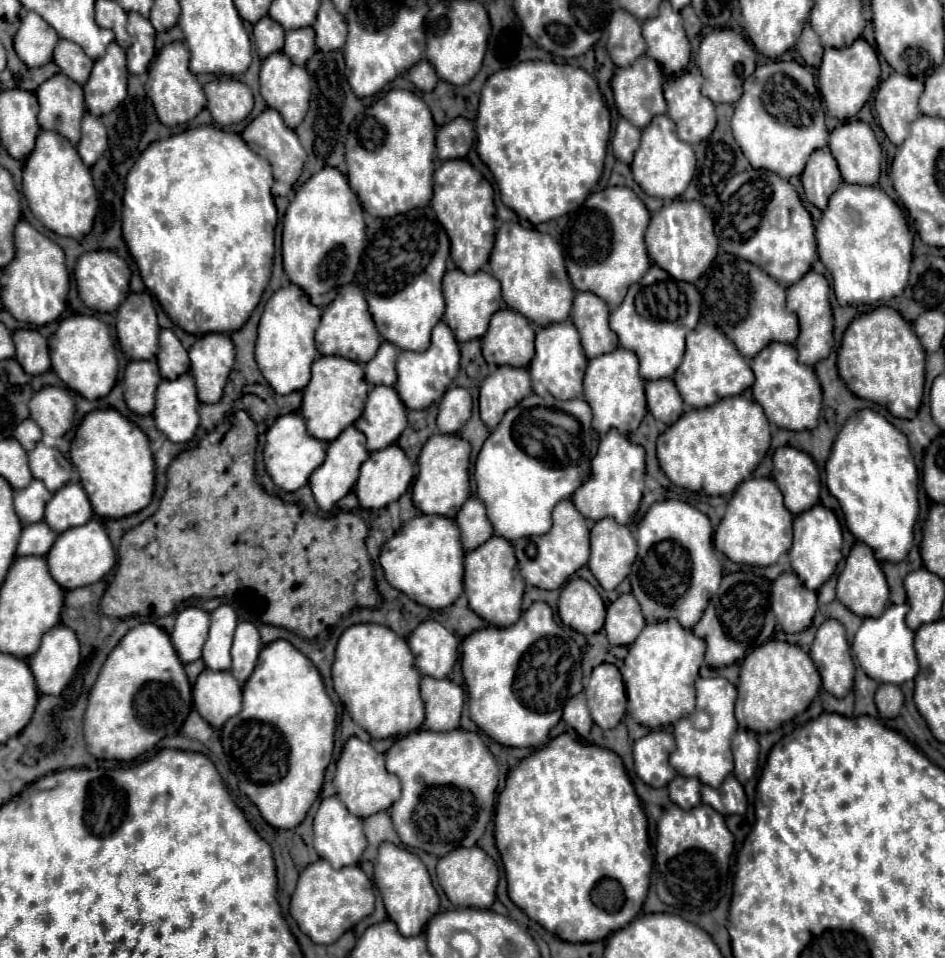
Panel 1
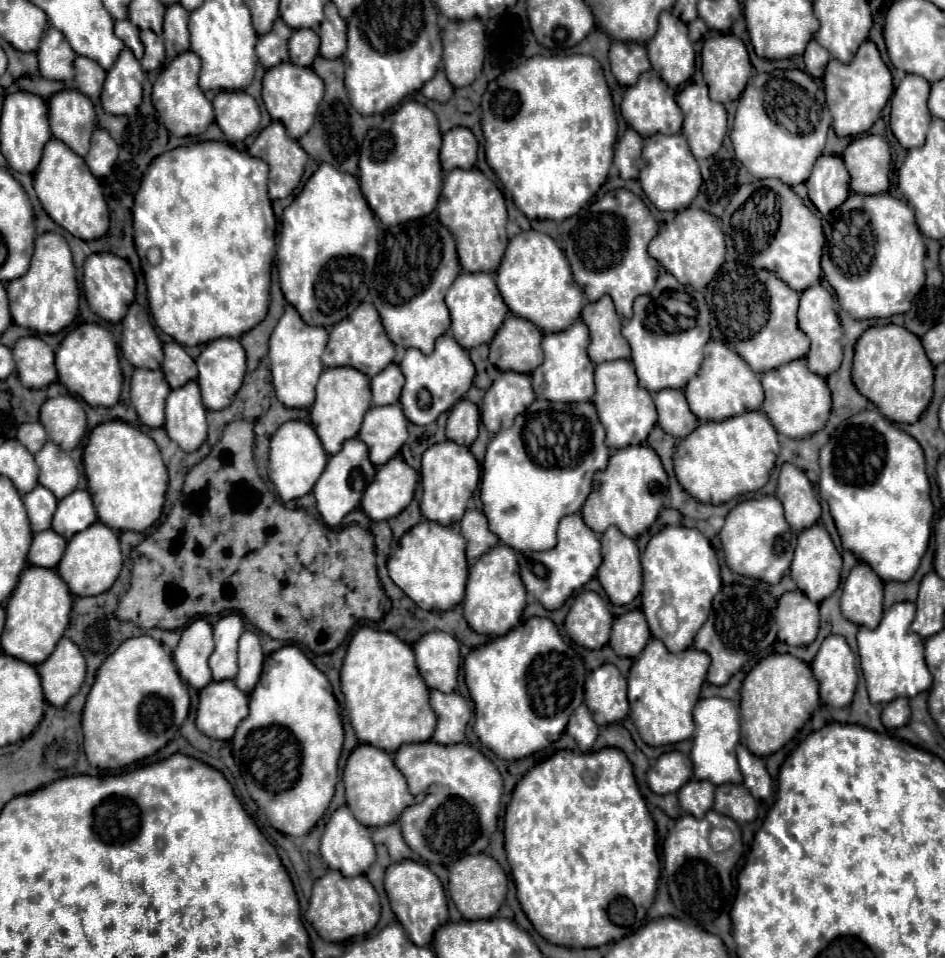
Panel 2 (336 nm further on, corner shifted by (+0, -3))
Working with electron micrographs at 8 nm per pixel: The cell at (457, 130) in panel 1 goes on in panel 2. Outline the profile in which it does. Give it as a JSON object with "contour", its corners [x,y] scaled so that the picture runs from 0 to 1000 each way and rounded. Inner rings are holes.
{"contour":[[[479,134],[469,140],[467,173],[471,180],[479,175],[501,175],[505,167],[505,144],[496,134]]]}

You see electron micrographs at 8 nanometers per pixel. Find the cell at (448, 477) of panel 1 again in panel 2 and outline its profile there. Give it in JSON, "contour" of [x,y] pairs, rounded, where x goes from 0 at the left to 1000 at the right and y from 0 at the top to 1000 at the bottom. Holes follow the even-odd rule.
{"contour":[[[479,461],[458,463],[456,468],[450,470],[446,480],[446,503],[448,503],[446,537],[452,543],[458,543],[467,549],[479,549],[492,537],[494,524],[507,505],[507,484],[494,466],[486,466]]]}

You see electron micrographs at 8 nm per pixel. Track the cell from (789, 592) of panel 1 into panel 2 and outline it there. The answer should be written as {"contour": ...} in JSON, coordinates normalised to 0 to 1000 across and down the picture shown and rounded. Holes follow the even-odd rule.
{"contour":[[[848,616],[824,624],[822,635],[824,668],[835,674],[856,674],[867,660],[867,635]]]}

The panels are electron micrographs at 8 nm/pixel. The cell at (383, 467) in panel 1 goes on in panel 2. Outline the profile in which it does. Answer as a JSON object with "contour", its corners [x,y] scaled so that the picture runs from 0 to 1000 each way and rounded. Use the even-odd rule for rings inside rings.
{"contour":[[[418,476],[412,484],[399,489],[399,497],[386,511],[382,530],[395,545],[412,543],[435,526],[439,507],[441,493],[424,476]]]}

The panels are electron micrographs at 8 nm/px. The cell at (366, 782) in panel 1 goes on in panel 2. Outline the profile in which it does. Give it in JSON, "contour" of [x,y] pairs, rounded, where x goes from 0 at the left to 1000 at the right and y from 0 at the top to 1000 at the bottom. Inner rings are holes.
{"contour":[[[380,777],[371,785],[363,802],[363,818],[369,846],[388,864],[401,864],[420,858],[424,848],[439,839],[439,831],[433,827],[429,810],[424,810],[424,806],[418,802],[416,791],[393,777]]]}

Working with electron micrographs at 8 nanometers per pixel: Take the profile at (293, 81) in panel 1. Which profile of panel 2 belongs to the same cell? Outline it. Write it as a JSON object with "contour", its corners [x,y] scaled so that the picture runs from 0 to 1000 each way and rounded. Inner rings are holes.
{"contour":[[[302,65],[285,71],[278,81],[280,113],[289,125],[295,125],[304,134],[310,146],[323,142],[323,138],[331,132],[340,102],[342,102],[342,84],[329,71],[319,71],[308,65]]]}

